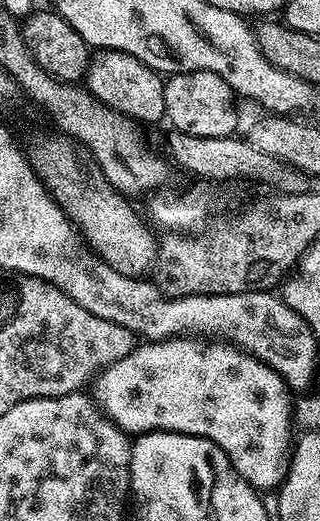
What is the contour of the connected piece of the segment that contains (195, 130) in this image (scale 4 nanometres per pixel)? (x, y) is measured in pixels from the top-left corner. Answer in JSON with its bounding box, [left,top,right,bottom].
[164,72,239,138]

